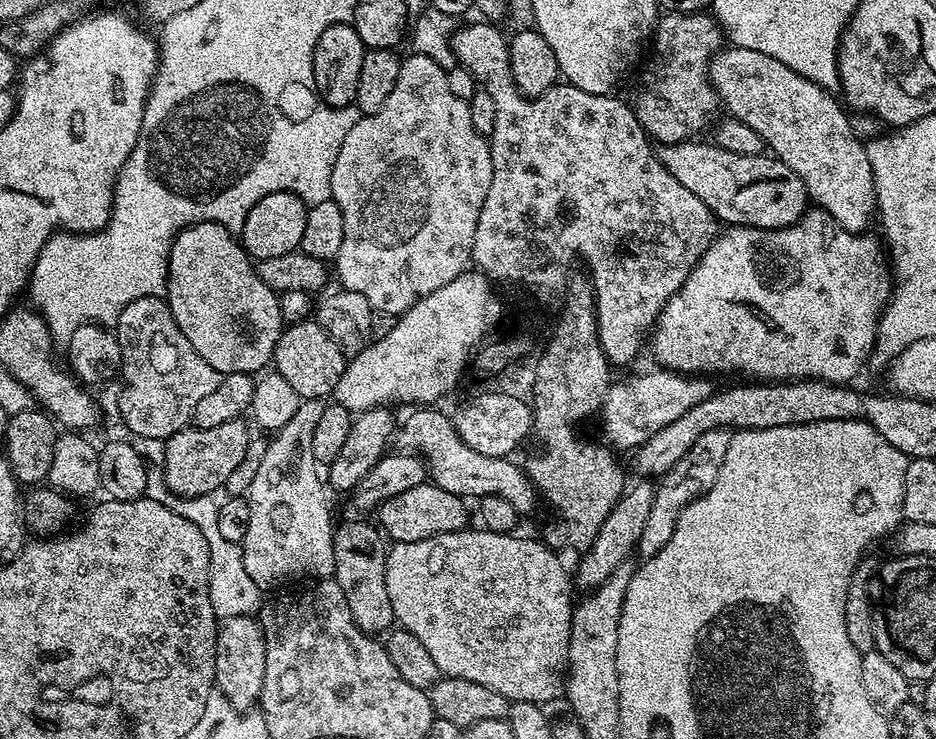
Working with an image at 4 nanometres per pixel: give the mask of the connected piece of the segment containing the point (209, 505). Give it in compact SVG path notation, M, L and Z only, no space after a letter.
M161 463L148 464L146 470L146 496L154 502L162 502L170 510L174 510L182 518L194 522L198 530L202 530L202 538L206 538L208 547L208 585L210 586L210 602L214 606L217 617L226 616L252 616L262 603L262 590L246 574L244 565L244 554L241 545L234 542L226 542L218 531L218 510L220 504L212 501L211 495L207 496L175 496L166 485L164 485L164 468Z

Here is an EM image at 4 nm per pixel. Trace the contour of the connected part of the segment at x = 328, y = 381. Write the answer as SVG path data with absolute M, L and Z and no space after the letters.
M309 318L300 324L289 324L281 331L271 363L274 371L290 382L301 400L324 400L335 393L338 378L344 373L346 357L334 338L330 338L315 319Z

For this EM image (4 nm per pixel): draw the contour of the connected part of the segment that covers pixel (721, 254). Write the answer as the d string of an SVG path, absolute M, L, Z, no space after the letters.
M816 206L801 216L800 221L789 228L742 228L728 226L713 240L712 245L702 254L694 270L682 282L682 286L666 302L660 316L650 333L652 356L661 369L685 374L712 374L708 372L741 372L741 377L755 378L760 382L779 382L782 380L825 380L831 384L847 385L856 376L863 364L869 363L876 346L876 325L880 314L890 299L894 287L890 279L890 268L885 253L871 240L871 235L846 231L836 219L823 208Z

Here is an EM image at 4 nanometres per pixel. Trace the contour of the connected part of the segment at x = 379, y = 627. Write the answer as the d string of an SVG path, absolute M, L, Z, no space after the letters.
M356 519L360 520L344 520L341 524L339 521L335 525L332 534L334 578L338 586L342 586L342 594L346 594L346 606L350 606L356 625L369 634L384 634L393 627L396 619L390 606L390 594L386 594L386 544L375 523L367 524L364 521L367 519Z

